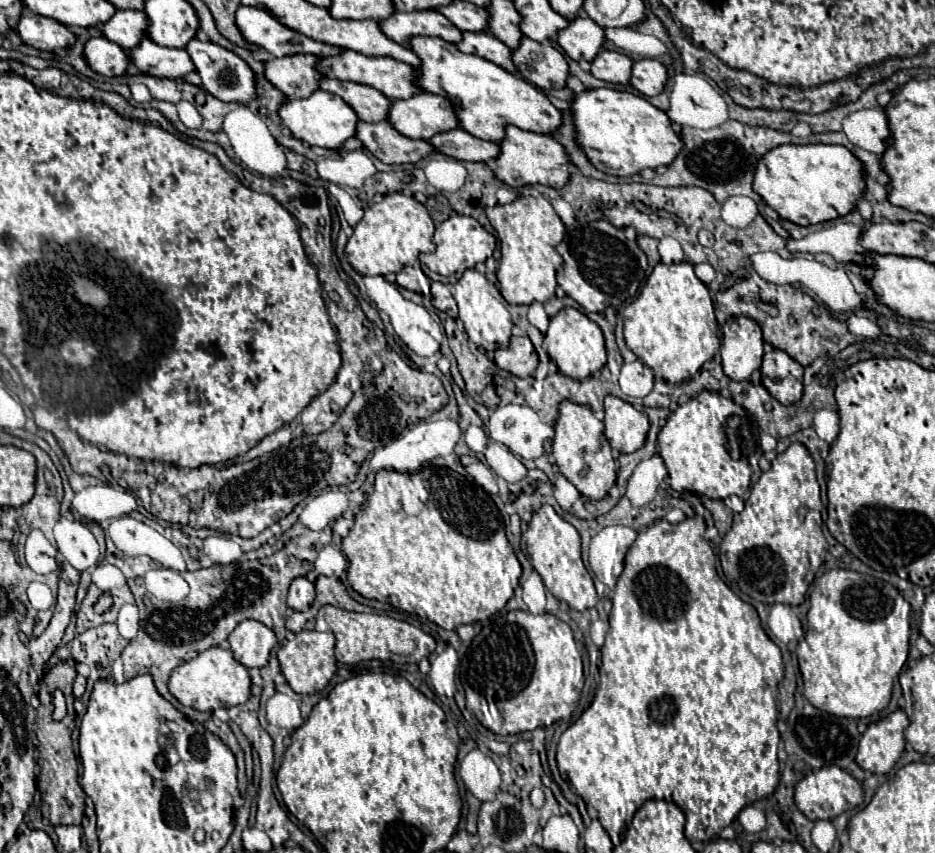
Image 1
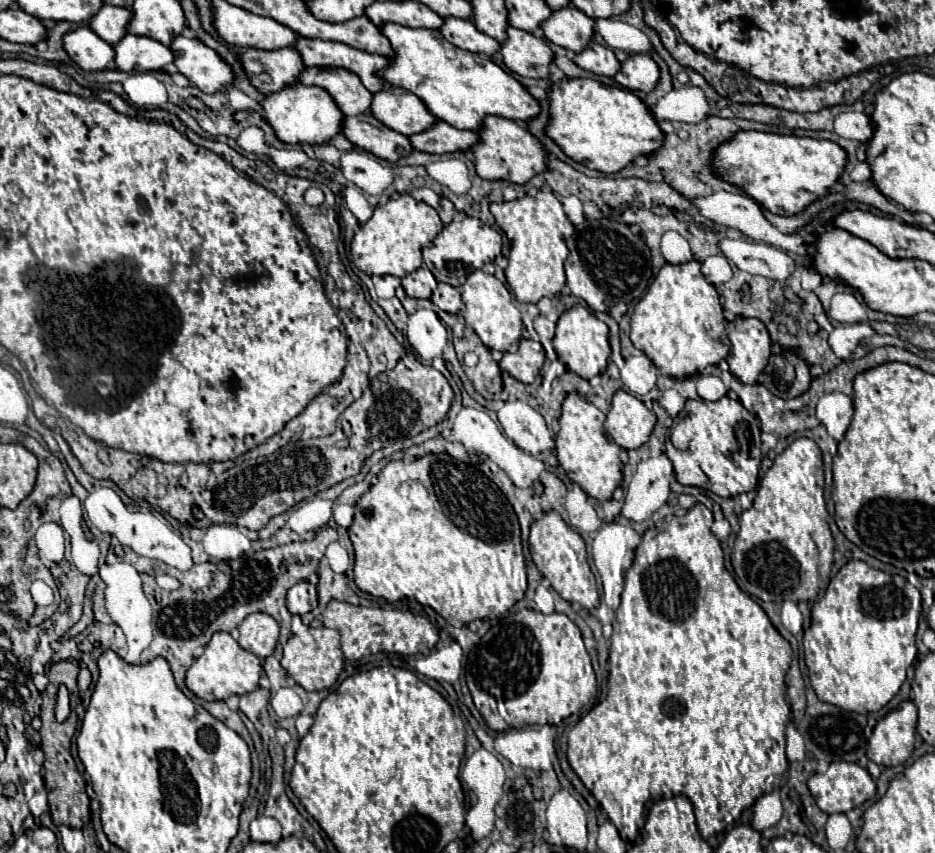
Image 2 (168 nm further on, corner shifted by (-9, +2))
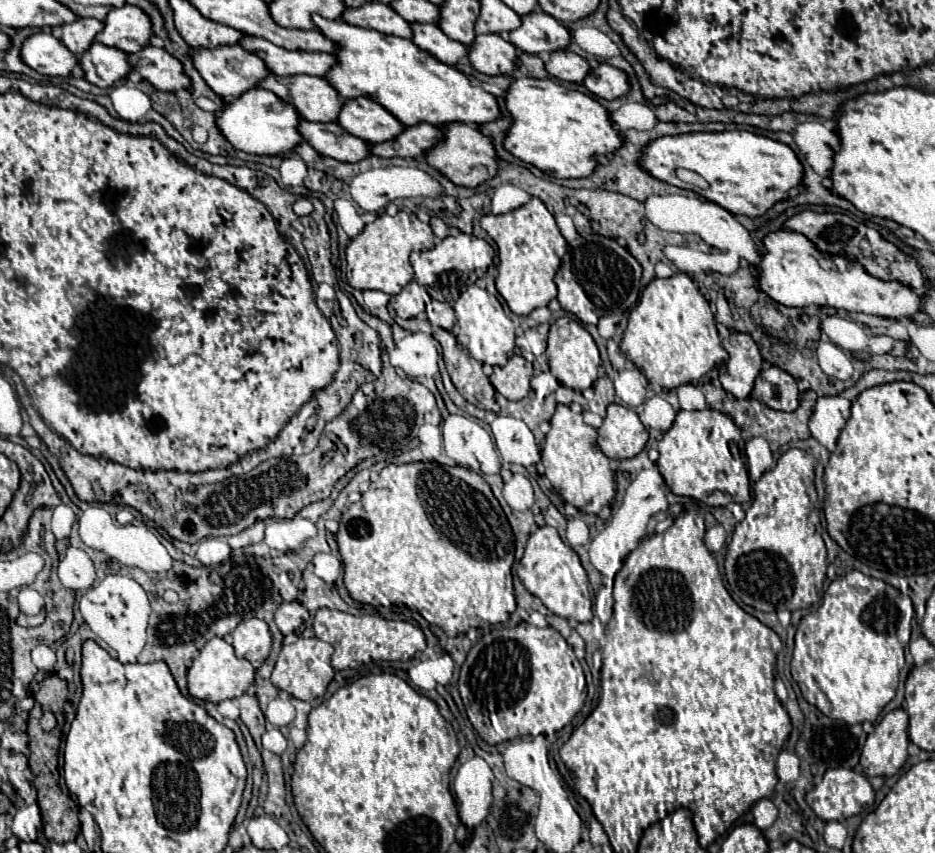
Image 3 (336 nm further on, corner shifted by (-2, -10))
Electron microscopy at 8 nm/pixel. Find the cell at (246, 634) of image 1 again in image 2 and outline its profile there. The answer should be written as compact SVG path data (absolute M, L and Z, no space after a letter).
M251 613L239 625L239 645L257 657L265 659L275 651L279 625L267 613Z

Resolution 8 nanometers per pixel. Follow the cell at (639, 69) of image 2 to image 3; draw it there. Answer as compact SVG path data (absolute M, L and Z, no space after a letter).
M600 63L600 67L592 69L584 79L584 87L602 99L618 99L630 91L628 75L622 69L616 69L608 63Z

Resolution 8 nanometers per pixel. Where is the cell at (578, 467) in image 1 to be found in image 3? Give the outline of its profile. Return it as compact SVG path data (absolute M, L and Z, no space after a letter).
M558 405L542 445L542 465L546 469L544 475L552 481L554 489L566 503L572 503L576 509L594 515L598 515L602 507L610 505L616 495L610 459L600 451L596 437L596 429L584 423L582 413L574 413L568 405Z

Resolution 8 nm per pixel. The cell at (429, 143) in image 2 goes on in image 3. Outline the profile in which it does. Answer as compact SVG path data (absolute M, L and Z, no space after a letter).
M422 123L422 125L406 127L404 133L400 133L396 137L396 141L392 139L386 143L372 145L372 153L378 157L398 155L404 159L416 159L416 157L424 157L426 149L430 149L430 145L434 145L434 141L438 141L438 127Z

